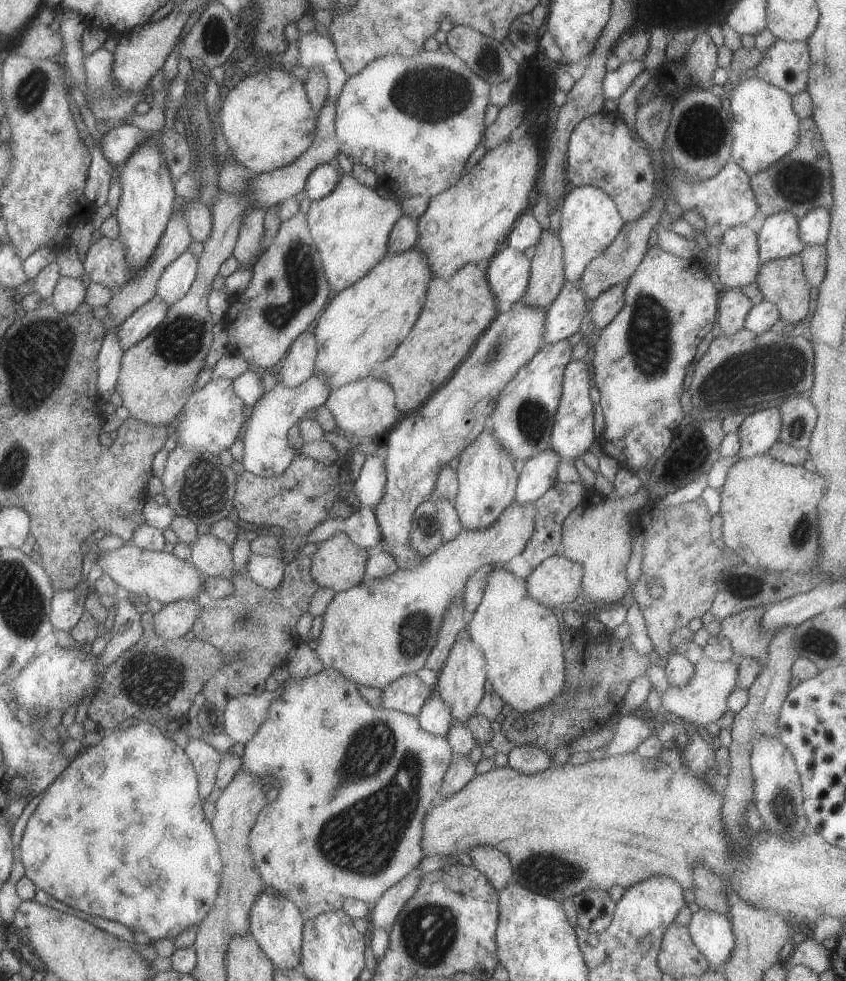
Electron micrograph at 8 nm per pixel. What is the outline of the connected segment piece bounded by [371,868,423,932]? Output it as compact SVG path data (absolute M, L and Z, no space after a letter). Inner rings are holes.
M414 868L410 874L384 892L382 898L372 906L371 918L374 928L384 928L386 932L392 930L402 907L414 896L414 890L418 888L422 876L423 874L418 874Z

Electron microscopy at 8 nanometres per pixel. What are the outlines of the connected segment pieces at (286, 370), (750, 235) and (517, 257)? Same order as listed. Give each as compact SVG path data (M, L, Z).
M304 330L284 356L275 373L285 387L295 387L306 382L316 370L317 340L314 332Z
M746 225L727 227L718 247L718 280L732 289L741 290L753 282L761 267L757 234Z
M509 245L490 259L486 278L497 298L497 312L502 314L525 296L531 262L523 252Z

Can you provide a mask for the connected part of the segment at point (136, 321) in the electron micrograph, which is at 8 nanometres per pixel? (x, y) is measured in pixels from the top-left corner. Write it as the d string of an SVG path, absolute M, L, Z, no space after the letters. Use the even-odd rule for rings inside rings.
M154 296L152 300L146 302L144 306L141 306L134 314L126 318L117 332L122 348L128 350L128 348L146 338L146 335L150 334L150 331L153 331L162 322L168 308L169 306L164 300Z

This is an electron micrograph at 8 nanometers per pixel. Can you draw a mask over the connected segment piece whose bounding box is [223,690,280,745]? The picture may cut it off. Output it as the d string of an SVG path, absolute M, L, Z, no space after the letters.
M264 691L260 695L244 695L229 699L223 709L225 733L234 744L248 744L268 718L270 704L278 698L280 692Z

